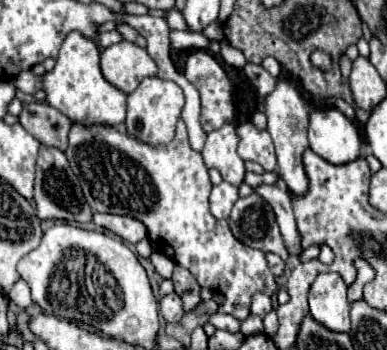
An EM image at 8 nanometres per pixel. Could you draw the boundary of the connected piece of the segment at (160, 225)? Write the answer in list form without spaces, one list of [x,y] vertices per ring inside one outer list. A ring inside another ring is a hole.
[[[178,120],[176,136],[170,144],[150,146],[122,134],[106,124],[76,124],[70,128],[68,134],[68,148],[66,158],[74,174],[80,180],[80,188],[86,196],[86,202],[94,212],[110,212],[110,214],[126,214],[140,218],[148,226],[148,236],[152,248],[158,252],[168,254],[176,264],[190,270],[196,278],[208,278],[210,286],[224,296],[218,312],[232,314],[238,320],[244,320],[250,314],[250,298],[254,292],[262,292],[272,296],[276,292],[276,282],[272,272],[266,266],[266,258],[262,250],[248,250],[242,242],[238,242],[226,220],[216,220],[208,210],[208,196],[212,190],[212,182],[208,178],[208,168],[202,160],[202,154],[196,152],[188,142],[188,130],[184,120]]]

